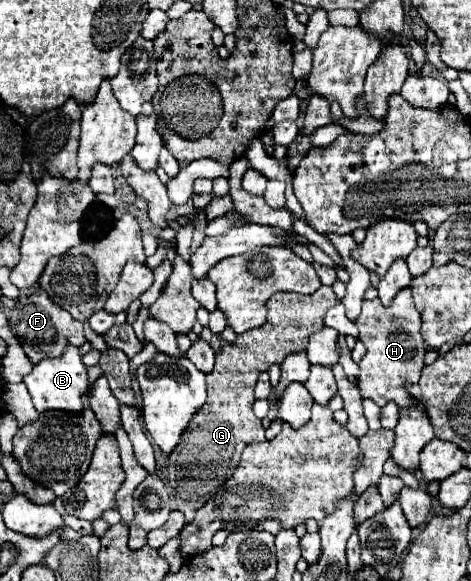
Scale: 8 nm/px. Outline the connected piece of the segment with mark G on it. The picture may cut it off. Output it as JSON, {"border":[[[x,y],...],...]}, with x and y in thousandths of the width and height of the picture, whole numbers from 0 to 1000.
{"border":[[[684,491],[662,508],[586,504],[569,518],[565,559],[505,577],[497,594],[476,587],[471,608],[459,611],[454,639],[437,645],[442,690],[433,704],[425,704],[420,718],[412,718],[412,725],[403,728],[395,749],[386,749],[386,762],[378,766],[369,783],[357,787],[357,831],[369,852],[374,876],[386,880],[395,890],[395,904],[412,897],[425,869],[433,873],[433,866],[463,849],[471,831],[493,821],[518,769],[561,759],[556,725],[535,711],[539,663],[552,639],[569,639],[586,625],[594,628],[616,608],[650,604],[658,577],[675,573],[688,563],[688,539],[713,522],[718,515],[705,494],[692,491]]]}

